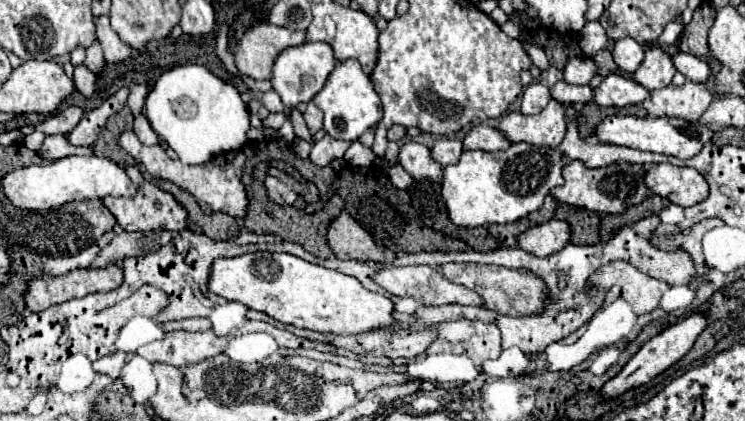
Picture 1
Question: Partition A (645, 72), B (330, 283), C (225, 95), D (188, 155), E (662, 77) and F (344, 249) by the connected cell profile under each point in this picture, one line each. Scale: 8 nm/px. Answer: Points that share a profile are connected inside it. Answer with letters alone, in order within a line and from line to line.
A E
B
C D
F

